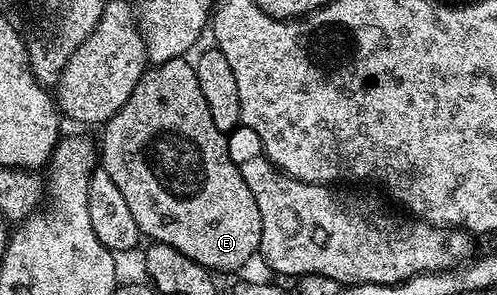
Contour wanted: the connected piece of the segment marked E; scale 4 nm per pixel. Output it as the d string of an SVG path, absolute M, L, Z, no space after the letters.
M187 56L178 57L170 59L169 62L153 64L145 69L142 79L138 79L138 87L134 87L134 91L130 91L130 99L126 99L126 103L122 103L122 107L116 114L104 122L102 126L104 134L98 137L98 161L106 171L106 175L110 175L110 179L114 179L118 191L122 191L122 196L126 199L126 204L130 206L130 211L134 215L134 223L138 223L141 234L149 242L174 247L178 251L182 251L182 255L194 259L194 263L198 263L203 269L209 271L217 271L216 269L238 271L242 267L242 263L259 250L262 239L262 215L258 211L256 196L250 191L250 187L246 187L246 179L242 179L237 158L232 158L232 153L228 150L229 138L214 125L213 116L210 115L206 98L202 95L202 88L198 83L195 64L188 60Z

